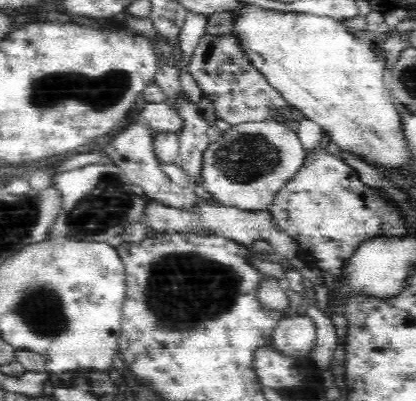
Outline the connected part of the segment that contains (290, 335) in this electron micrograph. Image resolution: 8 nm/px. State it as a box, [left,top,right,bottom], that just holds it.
[272,313,317,356]

